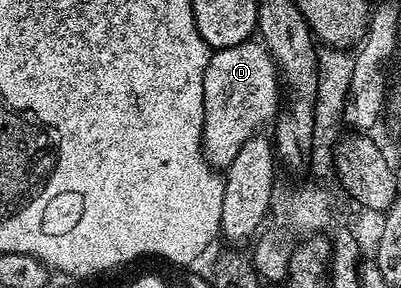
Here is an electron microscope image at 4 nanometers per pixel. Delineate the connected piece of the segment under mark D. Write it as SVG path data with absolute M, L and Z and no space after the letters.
M259 41L213 50L202 81L202 97L204 124L200 146L204 148L204 160L213 169L225 169L234 161L238 149L262 128L260 126L271 124L278 114L282 103L282 84L276 62Z

